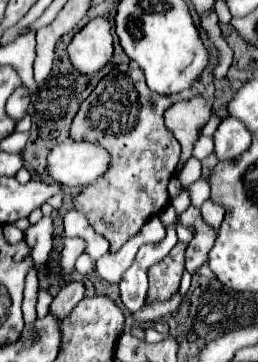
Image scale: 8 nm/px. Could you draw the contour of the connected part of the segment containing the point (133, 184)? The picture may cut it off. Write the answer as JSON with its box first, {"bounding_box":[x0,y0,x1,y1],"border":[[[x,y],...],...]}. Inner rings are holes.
{"bounding_box":[70,62,198,252],"border":[[[128,62],[128,64],[114,66],[110,70],[110,74],[106,74],[98,82],[98,86],[92,90],[92,94],[80,104],[80,110],[72,122],[72,128],[70,128],[70,138],[74,142],[84,140],[84,142],[102,146],[110,154],[110,166],[104,176],[100,176],[96,182],[86,186],[82,192],[78,192],[72,202],[74,202],[74,208],[88,218],[90,226],[110,242],[110,252],[118,250],[120,244],[124,242],[124,238],[134,236],[152,216],[158,216],[160,210],[168,206],[168,202],[170,202],[168,182],[174,176],[178,160],[180,160],[180,142],[164,126],[164,112],[172,104],[176,104],[180,100],[194,98],[194,96],[198,96],[196,88],[184,90],[176,96],[154,94],[146,86],[140,66],[136,62]]]}

